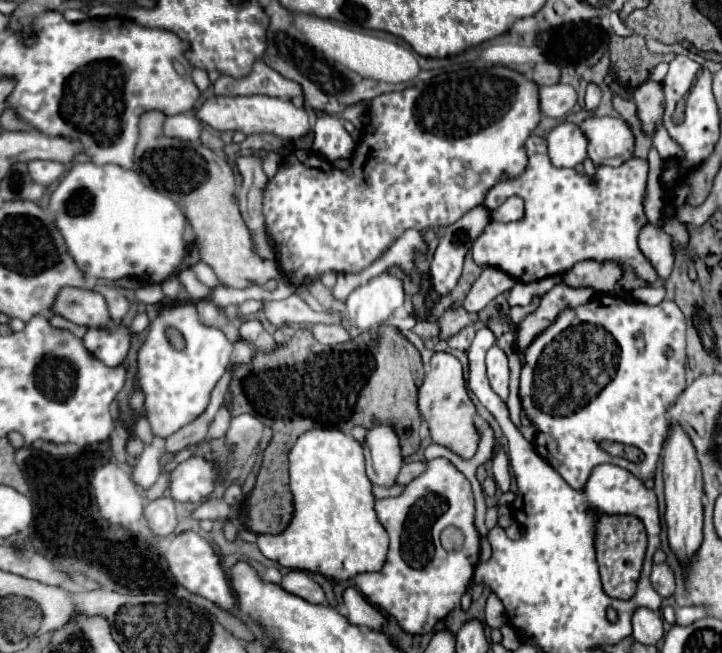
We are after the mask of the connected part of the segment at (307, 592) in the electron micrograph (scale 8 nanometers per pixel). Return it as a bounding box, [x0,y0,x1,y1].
[282,571,324,603]

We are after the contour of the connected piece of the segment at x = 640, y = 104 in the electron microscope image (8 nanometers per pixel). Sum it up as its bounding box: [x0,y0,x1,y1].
[632,81,664,135]

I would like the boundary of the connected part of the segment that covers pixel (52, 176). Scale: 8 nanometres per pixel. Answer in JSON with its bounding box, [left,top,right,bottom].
[28,161,64,187]

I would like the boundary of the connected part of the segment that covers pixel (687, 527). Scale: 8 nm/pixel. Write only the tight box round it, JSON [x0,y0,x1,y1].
[664,425,702,559]

